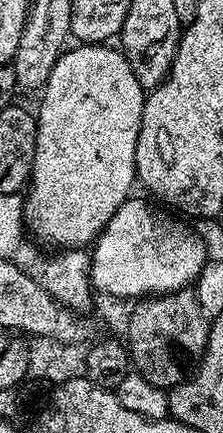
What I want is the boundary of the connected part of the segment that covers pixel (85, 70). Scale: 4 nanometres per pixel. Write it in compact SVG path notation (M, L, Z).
M77 43L76 48L69 47L54 62L54 70L50 70L50 78L45 82L40 96L40 112L35 113L36 118L36 149L34 150L34 166L32 167L32 179L26 185L24 196L24 226L29 233L31 231L44 244L57 244L55 247L60 250L70 248L83 249L91 245L100 232L114 218L118 206L122 206L125 200L133 195L132 184L137 183L136 179L136 147L138 146L138 130L142 126L142 110L144 109L144 98L146 90L134 78L134 70L130 70L130 62L124 57L119 47L108 44L81 44Z

